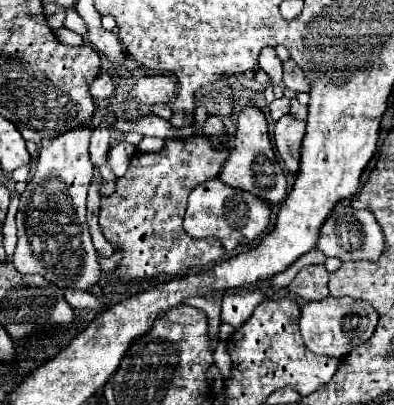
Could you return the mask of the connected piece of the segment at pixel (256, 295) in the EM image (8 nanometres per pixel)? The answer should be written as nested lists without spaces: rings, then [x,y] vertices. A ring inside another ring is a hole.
[[[241,292],[241,294],[231,294],[229,298],[223,298],[223,308],[221,308],[221,322],[229,324],[233,330],[241,328],[245,320],[253,314],[255,306],[263,300],[261,292]]]

